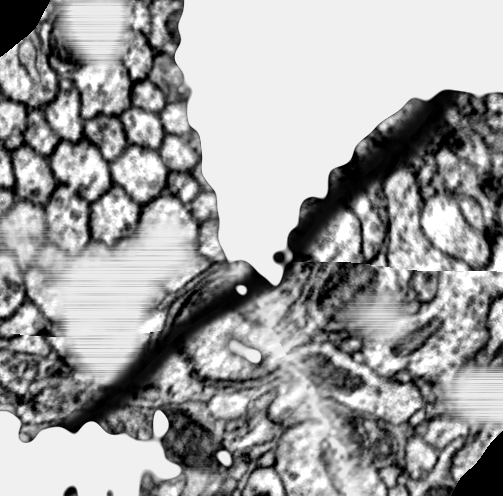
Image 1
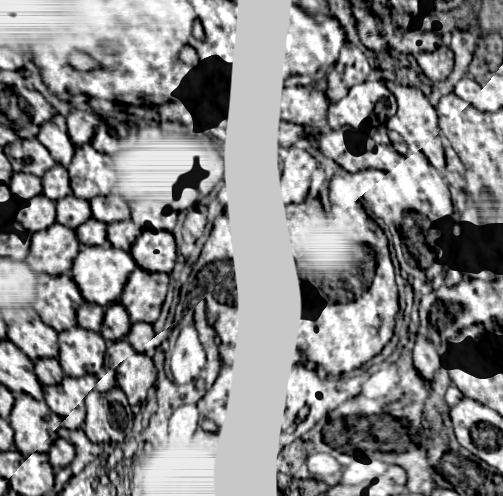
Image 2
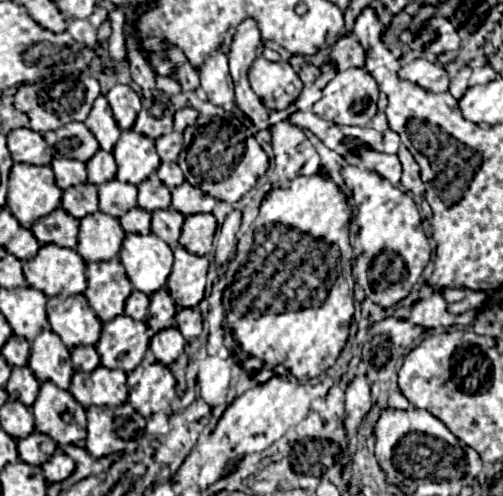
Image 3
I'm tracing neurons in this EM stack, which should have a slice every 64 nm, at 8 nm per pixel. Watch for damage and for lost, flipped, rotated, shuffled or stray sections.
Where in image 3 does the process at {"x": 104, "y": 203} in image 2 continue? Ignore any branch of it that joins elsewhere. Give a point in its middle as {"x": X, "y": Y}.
{"x": 153, "y": 195}

